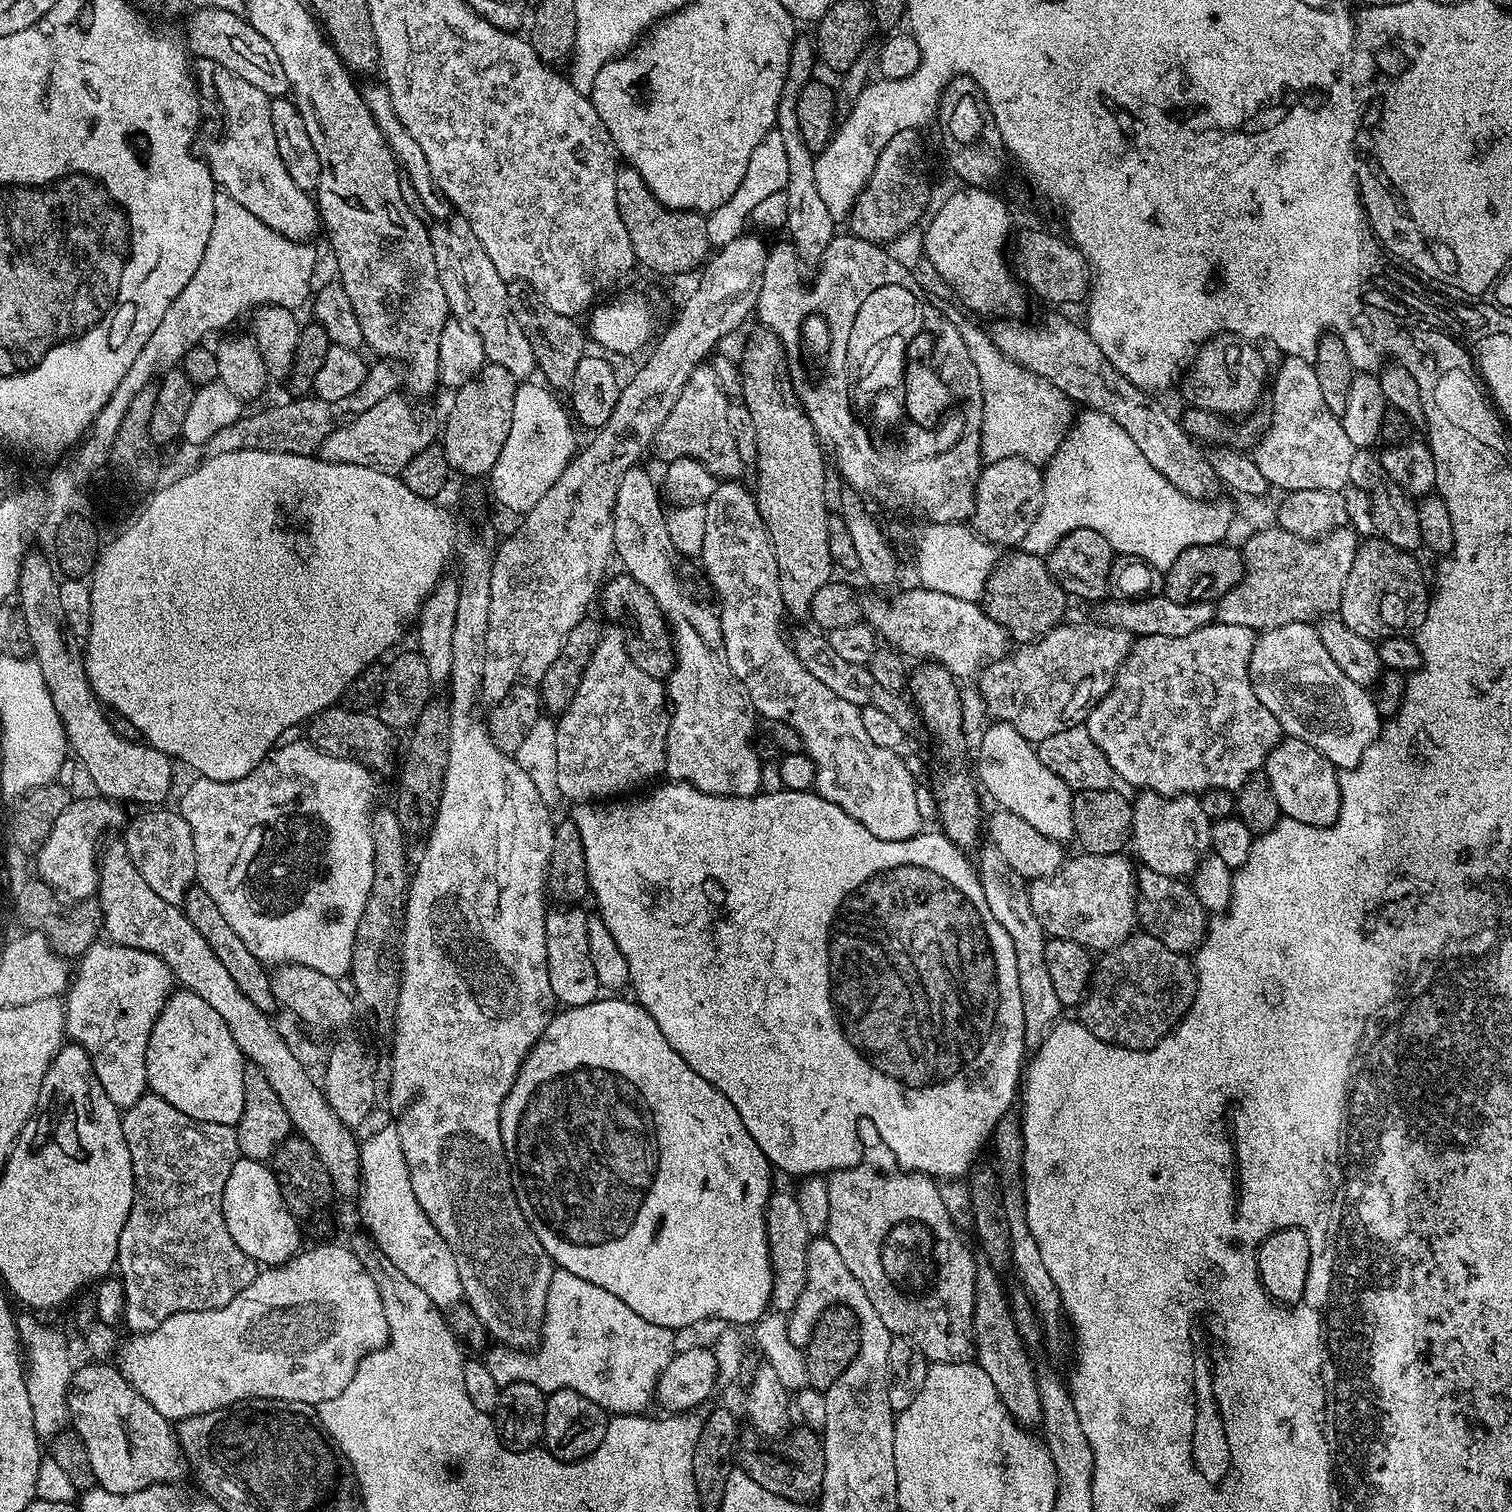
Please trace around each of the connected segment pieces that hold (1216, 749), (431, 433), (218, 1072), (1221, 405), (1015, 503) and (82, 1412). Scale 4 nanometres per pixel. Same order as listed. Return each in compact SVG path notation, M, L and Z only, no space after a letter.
M1219 622L1202 626L1198 630L1191 631L1190 634L1182 634L1182 638L1139 637L1133 643L1132 651L1124 660L1123 666L1120 667L1120 673L1117 674L1110 691L1102 699L1095 701L1094 707L1087 713L1086 727L1090 738L1094 738L1094 742L1102 750L1102 754L1106 754L1110 766L1114 766L1114 770L1118 770L1118 774L1122 774L1122 778L1126 778L1126 782L1131 784L1133 789L1157 792L1163 796L1201 794L1211 788L1225 788L1226 791L1235 793L1251 776L1257 775L1263 769L1270 750L1274 750L1274 746L1282 738L1278 718L1274 718L1274 714L1270 714L1270 710L1266 710L1266 706L1262 706L1262 702L1258 702L1258 694L1254 694L1254 686L1250 682L1248 667L1254 644L1253 629Z
M400 395L382 398L382 402L378 402L378 406L370 406L366 414L358 414L335 428L322 442L318 451L320 459L331 460L334 464L366 466L393 474L403 473L406 462L410 462L414 454L422 454L426 446L437 443L438 420L432 417L431 410L424 405L427 403L413 402L407 395Z
M176 990L165 1002L159 1018L150 1030L146 1046L147 1091L170 1102L174 1110L182 1110L182 1114L191 1120L235 1126L242 1118L245 1063L246 1057L238 1050L234 1038L230 1038L230 1030L226 1030L226 1022L222 1022L214 1006L198 998L198 994L191 990Z
M1219 332L1218 335L1204 341L1197 347L1194 359L1187 365L1186 380L1188 385L1184 388L1184 396L1197 408L1205 408L1215 412L1217 416L1225 418L1236 418L1232 416L1244 416L1247 412L1252 412L1256 408L1256 403L1260 400L1260 395L1265 395L1264 379L1269 379L1270 368L1264 365L1264 356L1259 352L1257 345L1251 340L1243 340L1240 336L1235 336L1233 332Z
M1015 456L1002 458L993 464L985 463L980 469L976 487L976 508L970 519L975 535L989 544L1019 545L1028 536L1029 530L1036 526L1040 507L1044 501L1044 474L1037 465Z
M108 1362L87 1363L73 1371L68 1387L68 1418L82 1442L86 1442L86 1454L90 1454L90 1466L97 1485L110 1490L110 1494L134 1494L150 1485L177 1483L178 1478L185 1475L186 1464L171 1421L142 1398L130 1382L126 1382L119 1367Z

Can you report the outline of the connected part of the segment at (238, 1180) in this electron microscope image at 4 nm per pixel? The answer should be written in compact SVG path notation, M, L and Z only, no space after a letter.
M238 1162L222 1190L222 1218L230 1238L260 1266L279 1266L301 1251L297 1217L285 1208L280 1187L271 1167L264 1162Z

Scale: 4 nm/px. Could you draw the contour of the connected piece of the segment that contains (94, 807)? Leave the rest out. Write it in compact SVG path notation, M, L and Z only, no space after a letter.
M92 794L89 800L73 799L58 814L58 822L54 822L44 845L35 853L35 875L44 880L57 893L65 892L69 901L87 901L98 892L98 845L100 835L107 828L119 829L125 823L126 815L117 801Z

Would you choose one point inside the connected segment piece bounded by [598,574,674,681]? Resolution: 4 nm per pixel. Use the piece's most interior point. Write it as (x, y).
(648, 638)

